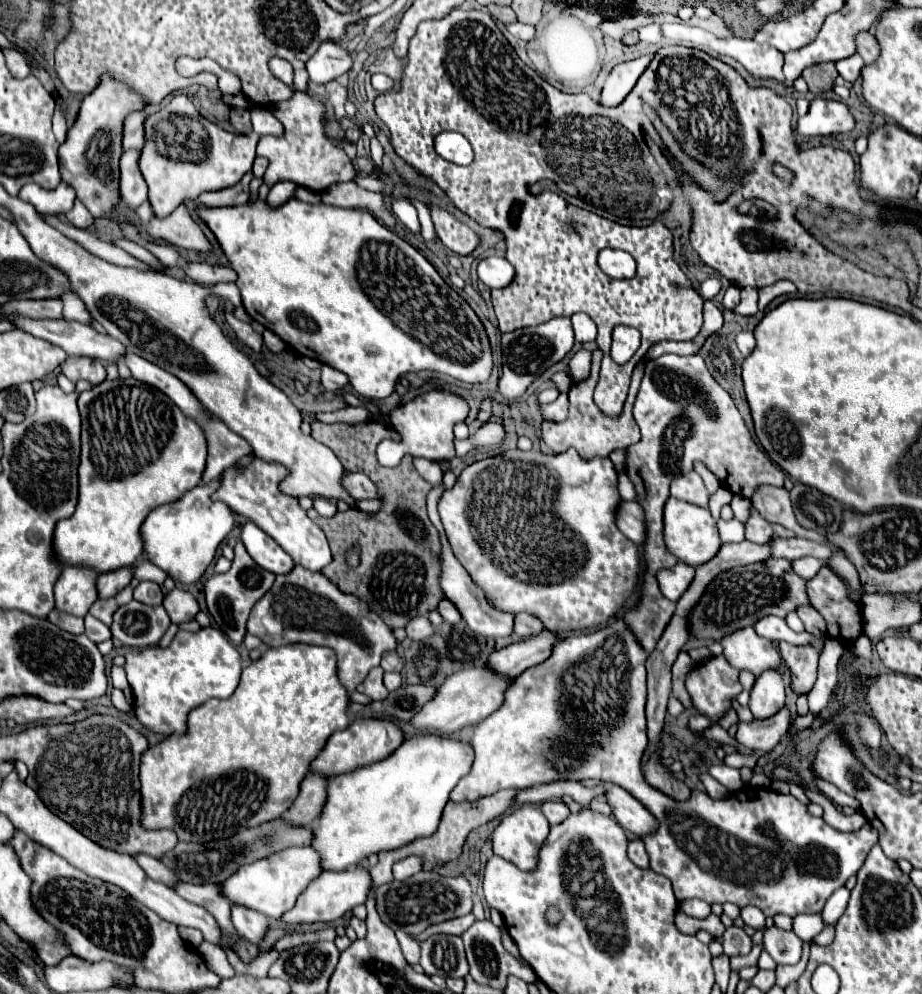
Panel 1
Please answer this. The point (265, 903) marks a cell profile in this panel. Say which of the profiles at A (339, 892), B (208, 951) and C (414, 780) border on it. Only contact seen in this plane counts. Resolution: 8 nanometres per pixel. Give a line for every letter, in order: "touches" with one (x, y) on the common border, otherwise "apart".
A: touches (299, 894)
B: apart
C: touches (316, 855)

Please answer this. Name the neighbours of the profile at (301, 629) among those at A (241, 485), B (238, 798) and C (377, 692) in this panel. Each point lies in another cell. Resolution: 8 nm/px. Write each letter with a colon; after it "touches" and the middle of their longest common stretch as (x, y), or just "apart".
A: touches (307, 568)
B: touches (318, 645)
C: touches (366, 676)

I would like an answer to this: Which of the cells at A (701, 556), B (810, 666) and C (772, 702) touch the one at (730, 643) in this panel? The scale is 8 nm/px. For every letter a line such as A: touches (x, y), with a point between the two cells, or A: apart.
A: apart
B: touches (779, 652)
C: touches (766, 669)

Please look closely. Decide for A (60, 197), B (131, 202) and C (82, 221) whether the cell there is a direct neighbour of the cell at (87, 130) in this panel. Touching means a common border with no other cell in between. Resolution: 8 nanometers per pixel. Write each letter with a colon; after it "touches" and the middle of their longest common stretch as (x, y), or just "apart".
A: touches (71, 188)
B: touches (118, 177)
C: touches (85, 207)

